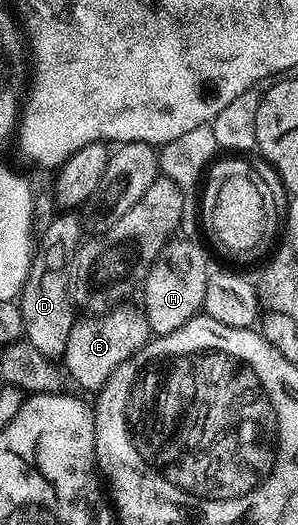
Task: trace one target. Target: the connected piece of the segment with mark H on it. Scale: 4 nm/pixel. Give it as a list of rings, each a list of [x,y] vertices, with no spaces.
[[[180,239],[169,240],[150,266],[142,285],[144,291],[142,311],[148,319],[149,329],[156,336],[165,336],[178,330],[178,326],[190,322],[190,318],[201,315],[204,307],[210,261],[202,245],[195,244],[192,240]]]

